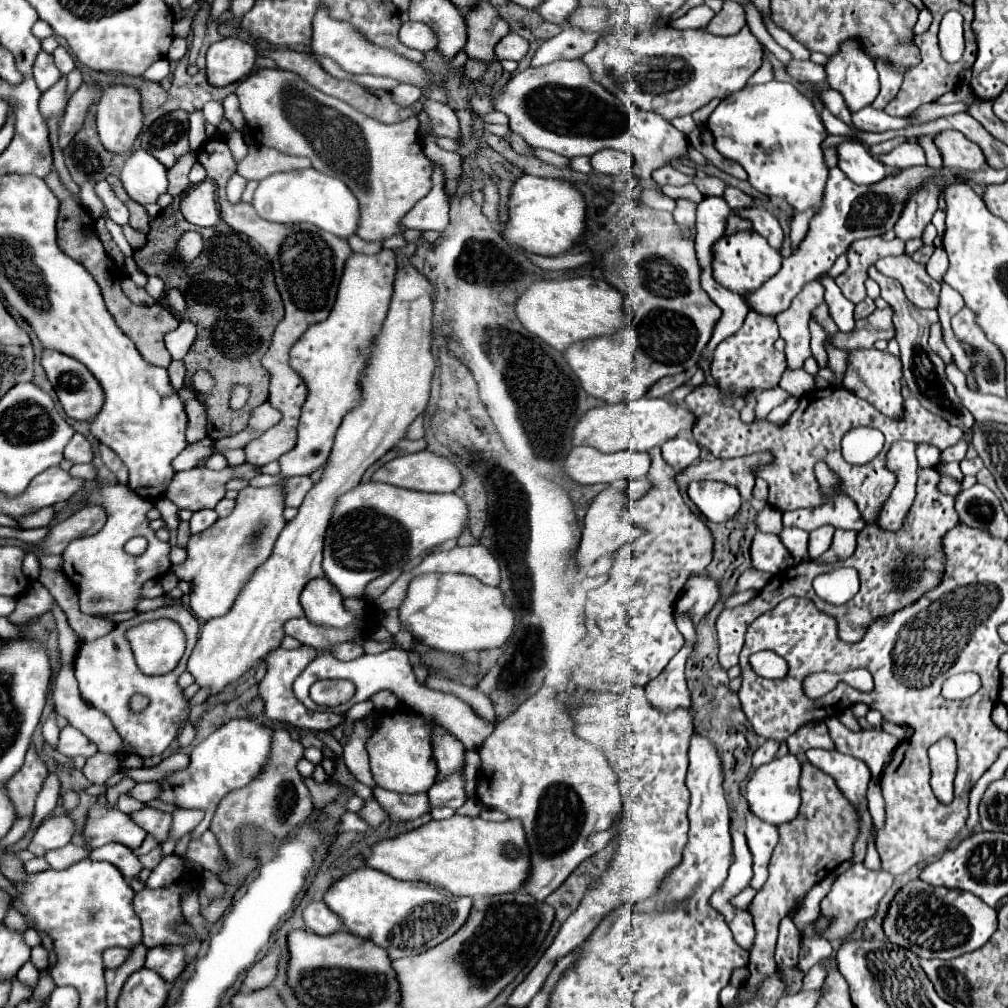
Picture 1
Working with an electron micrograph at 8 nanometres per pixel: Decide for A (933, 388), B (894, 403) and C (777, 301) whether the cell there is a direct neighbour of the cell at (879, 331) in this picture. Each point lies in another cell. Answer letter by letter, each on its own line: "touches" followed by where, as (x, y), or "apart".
A: touches (893, 321)
B: touches (861, 348)
C: apart

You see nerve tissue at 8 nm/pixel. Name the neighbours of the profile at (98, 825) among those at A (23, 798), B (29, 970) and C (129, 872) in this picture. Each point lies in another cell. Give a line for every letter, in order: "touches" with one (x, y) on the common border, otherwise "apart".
A: apart
B: apart
C: touches (115, 842)

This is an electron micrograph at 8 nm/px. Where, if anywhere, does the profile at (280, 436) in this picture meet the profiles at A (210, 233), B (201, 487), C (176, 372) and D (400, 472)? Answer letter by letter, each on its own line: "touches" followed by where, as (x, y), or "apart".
A: touches (277, 290)
B: touches (252, 464)
C: apart
D: apart

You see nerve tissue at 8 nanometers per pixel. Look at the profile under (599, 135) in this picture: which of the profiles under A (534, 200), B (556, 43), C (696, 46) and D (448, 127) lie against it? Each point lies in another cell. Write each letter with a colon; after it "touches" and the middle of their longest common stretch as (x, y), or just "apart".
A: apart
B: touches (555, 61)
C: touches (617, 96)
D: apart

